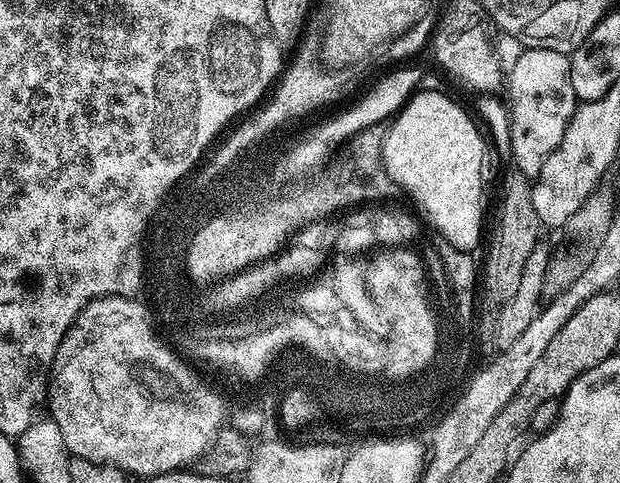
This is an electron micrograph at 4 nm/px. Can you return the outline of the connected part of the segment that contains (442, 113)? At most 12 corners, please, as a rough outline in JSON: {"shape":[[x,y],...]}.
{"shape":[[417,90],[384,167],[443,242],[475,252],[484,219],[477,120]]}

